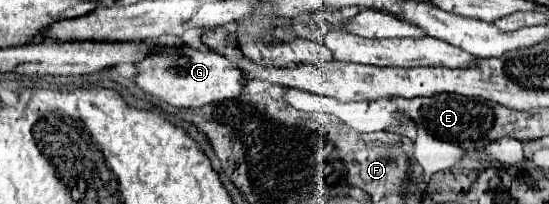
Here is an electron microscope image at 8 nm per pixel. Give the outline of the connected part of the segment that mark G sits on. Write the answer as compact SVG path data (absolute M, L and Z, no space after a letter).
M174 47L166 49L166 53L150 55L148 59L138 63L138 75L134 77L136 85L158 99L174 107L202 107L214 101L236 99L242 95L246 85L244 71L230 63L224 55L214 51L198 51L192 47Z

